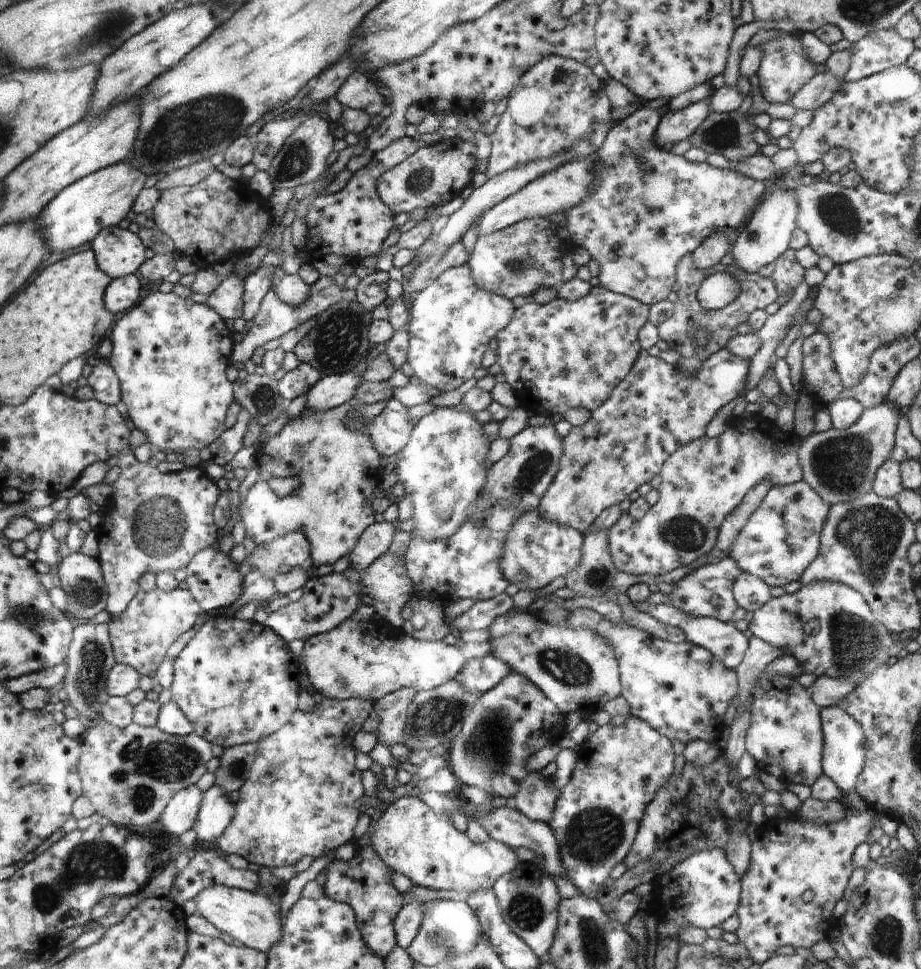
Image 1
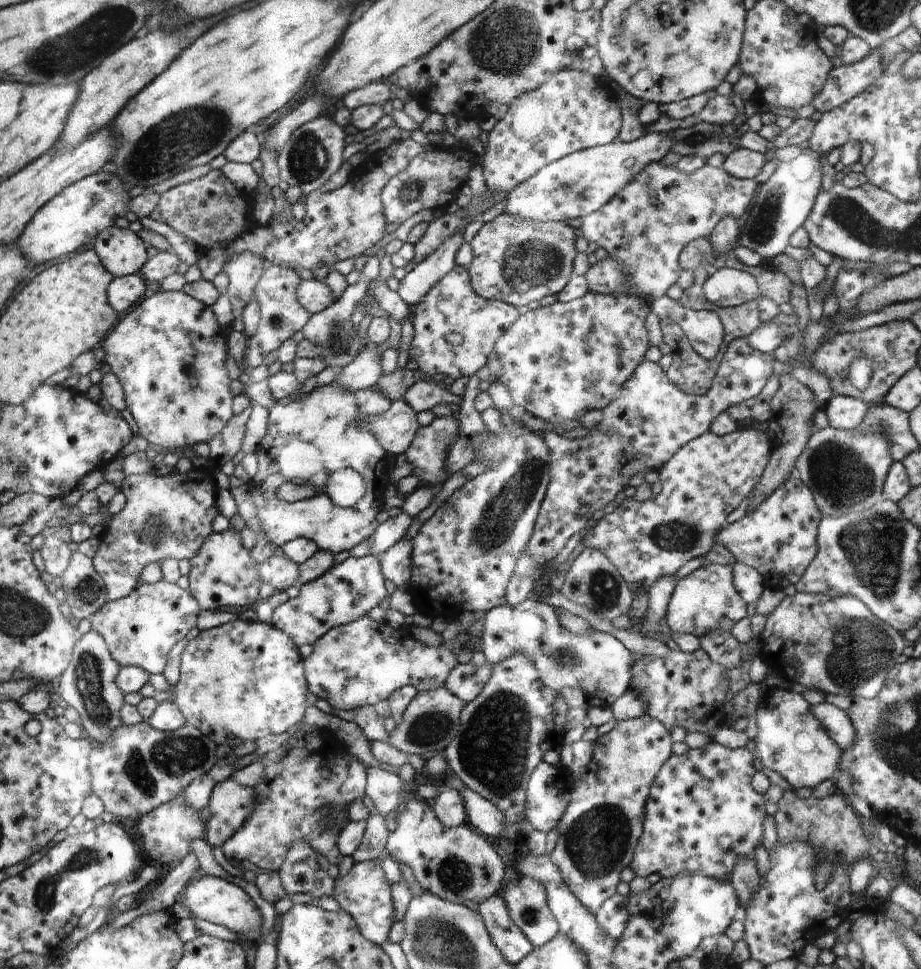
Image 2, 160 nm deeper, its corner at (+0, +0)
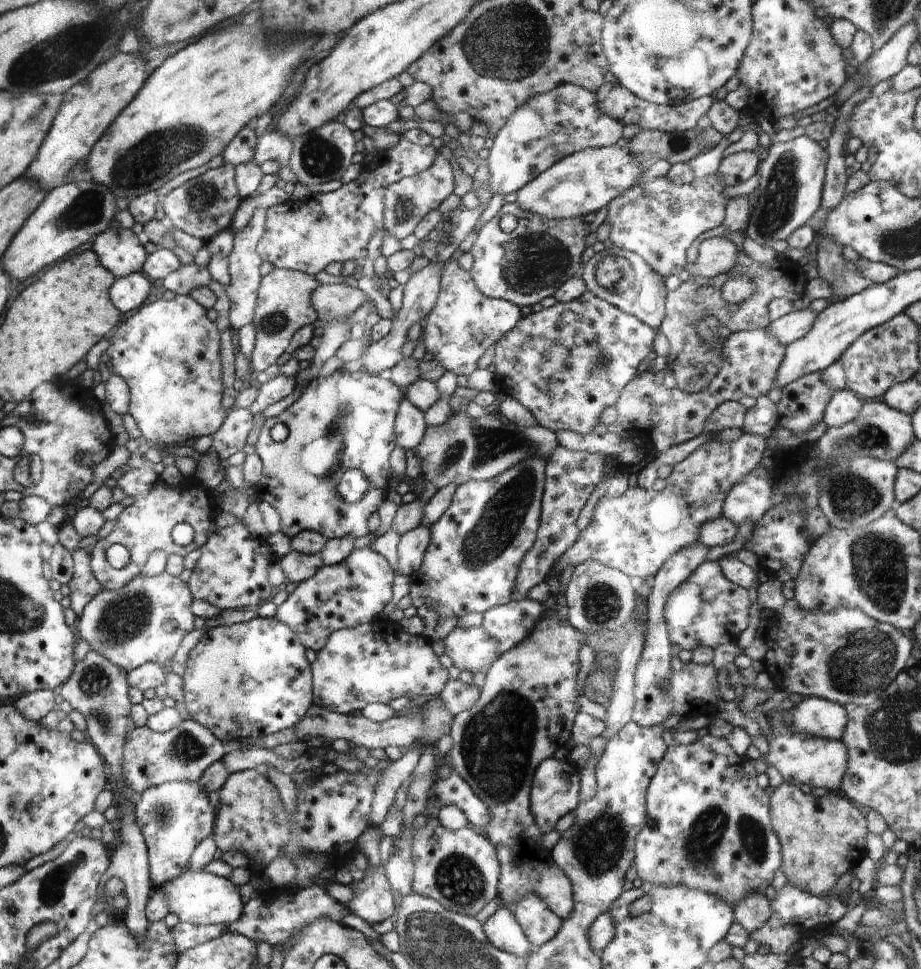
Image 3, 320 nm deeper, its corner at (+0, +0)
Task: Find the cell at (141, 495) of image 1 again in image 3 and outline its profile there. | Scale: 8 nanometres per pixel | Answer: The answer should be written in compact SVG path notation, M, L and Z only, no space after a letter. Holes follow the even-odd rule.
M183 476L177 486L169 486L164 481L158 480L152 484L152 488L148 492L136 494L134 502L124 508L118 518L114 530L110 532L103 540L98 540L91 553L91 569L94 570L95 578L100 582L105 590L122 590L136 576L142 575L150 554L160 550L166 554L176 554L182 557L188 555L193 550L203 547L206 538L208 538L208 528L212 524L212 504L210 504L210 496L204 484L193 476ZM188 522L194 530L194 540L187 546L176 545L171 540L171 531L176 524ZM112 544L122 544L130 550L130 562L128 566L122 569L112 568L110 562L106 560L106 548Z

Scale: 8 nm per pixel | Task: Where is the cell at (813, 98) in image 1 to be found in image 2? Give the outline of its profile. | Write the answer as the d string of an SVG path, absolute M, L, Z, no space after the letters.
M876 49L859 62L832 68L832 71L828 72L824 87L816 94L812 104L816 111L822 114L839 108L860 92L864 92L882 72L882 60Z

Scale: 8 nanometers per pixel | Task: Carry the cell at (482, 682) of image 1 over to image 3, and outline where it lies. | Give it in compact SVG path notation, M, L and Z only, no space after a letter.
M449 679L440 692L440 700L444 700L444 708L456 715L474 706L474 702L480 697L481 689L473 683L460 682Z

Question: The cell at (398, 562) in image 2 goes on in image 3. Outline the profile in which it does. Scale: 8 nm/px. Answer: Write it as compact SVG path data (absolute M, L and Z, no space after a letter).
M419 525L402 535L398 542L398 570L404 576L414 577L420 569L430 544L430 527Z

